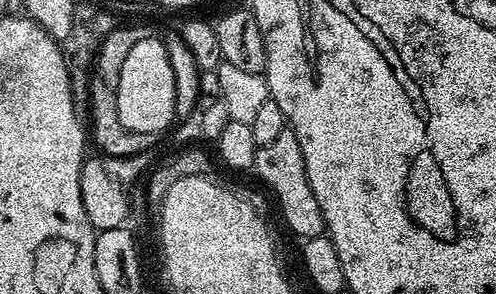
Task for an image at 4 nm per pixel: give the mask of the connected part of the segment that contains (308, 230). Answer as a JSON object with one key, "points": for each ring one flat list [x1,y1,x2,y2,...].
{"points":[[290,127,281,130,281,134,274,142,256,147,253,172,263,179,264,186,275,195,275,200,279,203,279,212,293,235,303,240,324,235,325,225,321,206,317,206,317,198,313,198,313,186,309,186,309,178,305,174,301,142,297,142,297,134,291,131]]}

